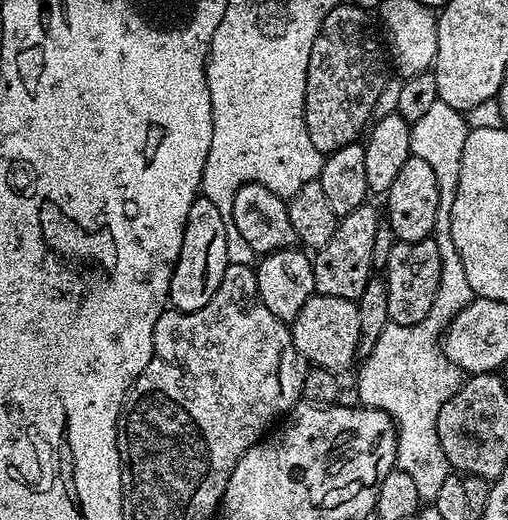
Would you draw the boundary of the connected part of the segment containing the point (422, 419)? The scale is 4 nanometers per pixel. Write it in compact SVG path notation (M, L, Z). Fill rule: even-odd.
M437 100L433 107L429 107L429 111L425 111L425 115L421 115L421 119L410 122L411 156L425 159L433 175L437 175L439 206L433 239L441 255L441 283L427 318L416 325L388 323L385 331L381 331L381 339L377 339L373 351L366 354L364 361L367 362L358 366L358 404L385 411L395 421L399 435L395 456L398 468L403 469L405 475L410 475L413 483L417 483L417 495L423 503L435 502L437 491L441 491L441 483L452 476L451 464L445 459L445 451L441 451L437 417L441 415L441 407L465 380L463 370L443 354L441 338L447 332L447 324L476 298L473 287L469 287L469 278L465 276L461 255L457 255L457 247L453 247L451 230L451 212L461 171L461 155L469 132L469 124L463 117L466 116L460 110Z

